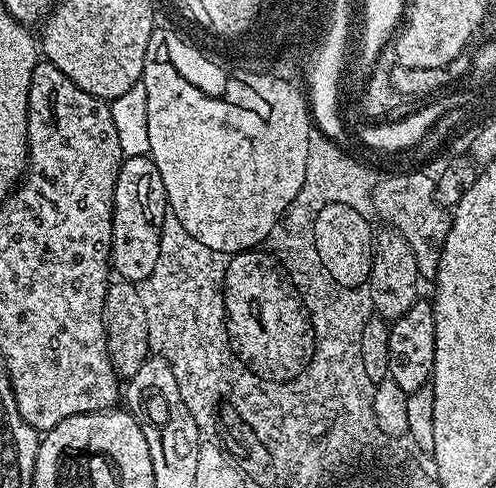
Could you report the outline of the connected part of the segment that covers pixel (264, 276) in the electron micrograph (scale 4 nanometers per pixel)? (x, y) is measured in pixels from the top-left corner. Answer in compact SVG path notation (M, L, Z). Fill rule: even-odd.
M242 254L233 260L230 276L226 304L230 303L230 332L234 344L238 344L238 352L254 364L257 376L290 380L306 364L306 356L310 356L312 335L306 332L306 316L294 296L292 284L260 254Z

